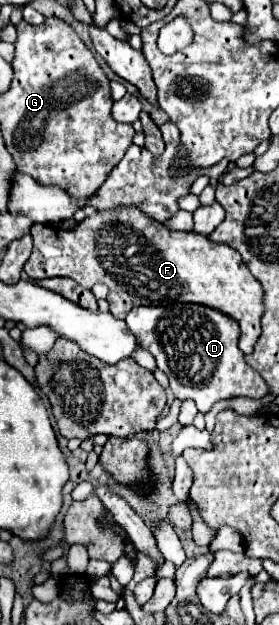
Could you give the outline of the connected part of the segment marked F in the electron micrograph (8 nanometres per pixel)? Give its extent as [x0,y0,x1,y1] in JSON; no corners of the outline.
[24,206,262,354]

